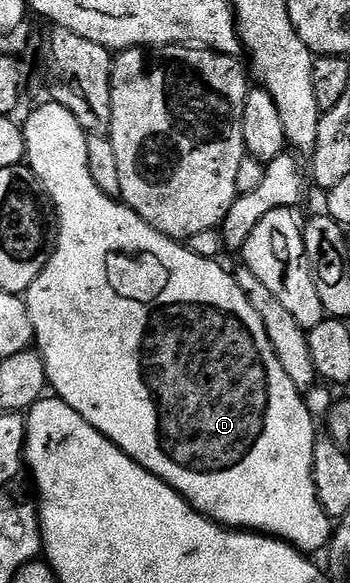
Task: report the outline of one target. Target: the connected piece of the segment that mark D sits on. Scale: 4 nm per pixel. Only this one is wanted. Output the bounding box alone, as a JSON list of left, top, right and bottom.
[22,102,333,554]

